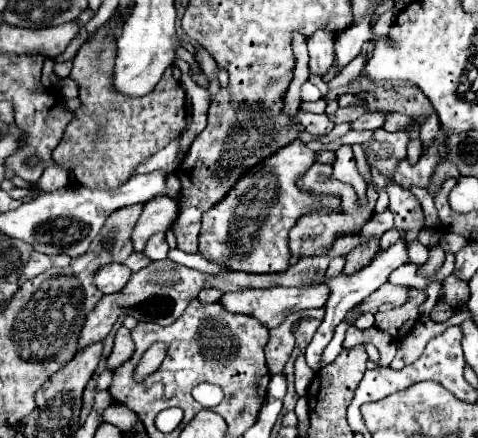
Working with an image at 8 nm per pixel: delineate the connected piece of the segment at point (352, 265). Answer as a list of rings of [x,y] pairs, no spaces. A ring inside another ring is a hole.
[[[369,241],[367,245],[361,245],[357,249],[353,249],[347,257],[345,257],[345,275],[353,275],[357,271],[361,271],[363,267],[367,267],[367,263],[371,263],[373,255],[379,251],[379,241]]]

